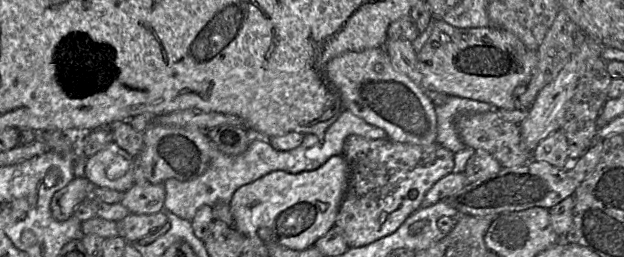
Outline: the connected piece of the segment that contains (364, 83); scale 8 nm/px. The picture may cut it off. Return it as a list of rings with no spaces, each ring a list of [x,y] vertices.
[[[385,47],[345,52],[327,63],[325,75],[340,93],[345,109],[383,129],[388,139],[420,146],[437,143],[436,106],[421,86],[394,68]]]

